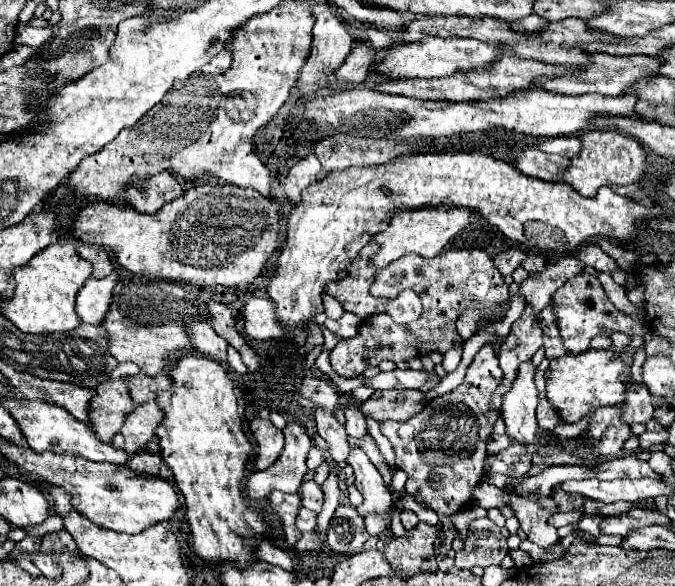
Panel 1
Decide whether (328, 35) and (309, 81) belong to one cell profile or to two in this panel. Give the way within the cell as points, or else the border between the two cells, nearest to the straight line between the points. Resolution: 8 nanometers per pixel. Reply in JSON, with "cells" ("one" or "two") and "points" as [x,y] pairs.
{"cells":"one","points":[[328,51],[317,63]]}

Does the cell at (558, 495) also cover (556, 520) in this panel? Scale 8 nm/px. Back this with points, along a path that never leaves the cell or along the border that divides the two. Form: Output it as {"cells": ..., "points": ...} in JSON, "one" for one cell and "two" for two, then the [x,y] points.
{"cells":"two","points":[[555,513],[570,512],[574,510],[578,511],[578,513],[581,513],[581,516]]}

